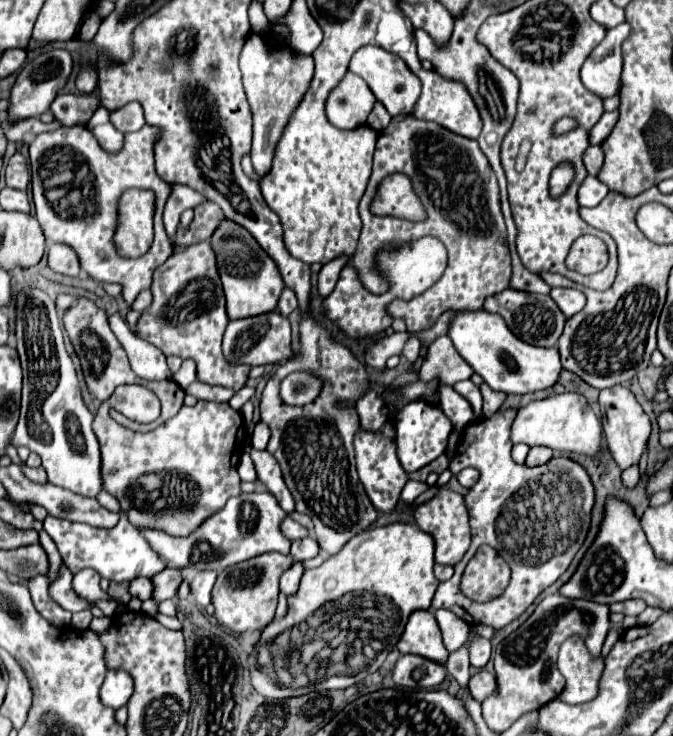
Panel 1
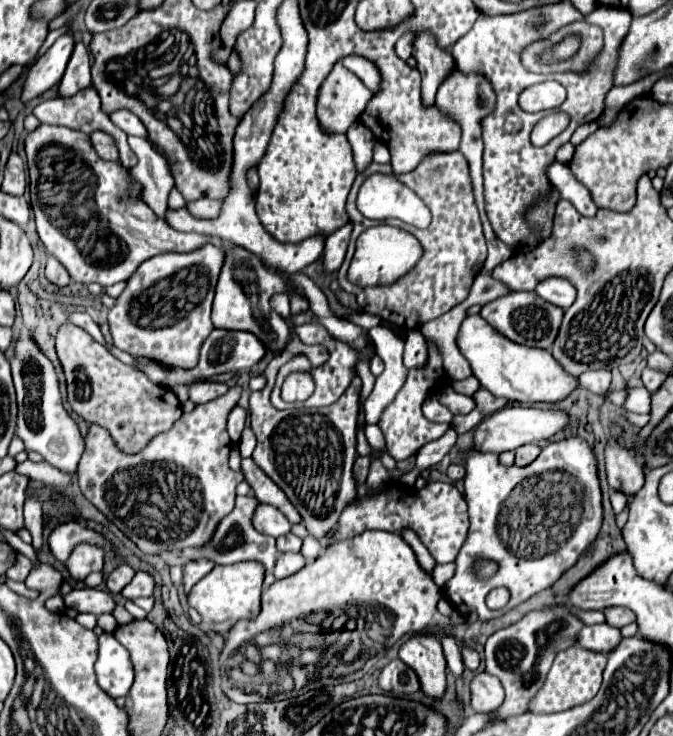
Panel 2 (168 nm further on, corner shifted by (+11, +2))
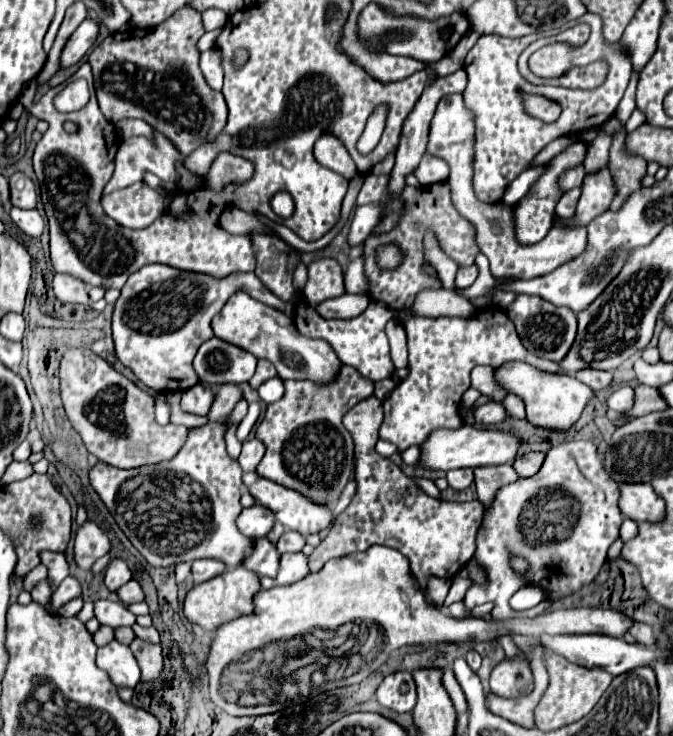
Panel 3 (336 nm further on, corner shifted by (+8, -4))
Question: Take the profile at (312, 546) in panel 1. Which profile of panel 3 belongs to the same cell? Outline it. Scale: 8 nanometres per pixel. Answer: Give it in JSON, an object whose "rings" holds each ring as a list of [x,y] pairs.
{"rings":[[[285,530],[283,536],[277,540],[277,550],[281,554],[299,552],[303,546],[305,546],[305,538],[299,532],[293,532],[293,530]]]}

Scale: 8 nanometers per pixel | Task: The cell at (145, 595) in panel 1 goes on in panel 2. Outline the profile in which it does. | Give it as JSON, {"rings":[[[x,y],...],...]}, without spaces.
{"rings":[[[122,564],[122,566],[114,568],[114,570],[110,572],[108,580],[106,580],[108,590],[110,590],[112,594],[120,594],[120,592],[122,592],[122,588],[132,580],[132,576],[134,576],[134,574],[136,574],[136,572],[134,572],[134,568],[130,568],[128,564]]]}

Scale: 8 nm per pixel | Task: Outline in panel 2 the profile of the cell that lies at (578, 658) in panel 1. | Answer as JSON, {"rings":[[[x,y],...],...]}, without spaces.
{"rings":[[[572,646],[568,650],[558,652],[554,658],[554,664],[546,676],[542,690],[538,690],[534,694],[534,698],[530,700],[528,712],[552,714],[552,712],[564,712],[564,710],[570,710],[578,704],[588,702],[600,690],[604,666],[606,666],[604,654],[588,654],[588,650],[580,650],[580,646]]]}

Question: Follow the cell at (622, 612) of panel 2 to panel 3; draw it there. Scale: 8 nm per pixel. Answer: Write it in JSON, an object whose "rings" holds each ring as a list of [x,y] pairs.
{"rings":[[[633,622],[633,626],[629,628],[629,634],[637,638],[639,644],[647,644],[647,646],[653,646],[655,644],[655,634],[653,634],[653,628],[645,622]]]}

